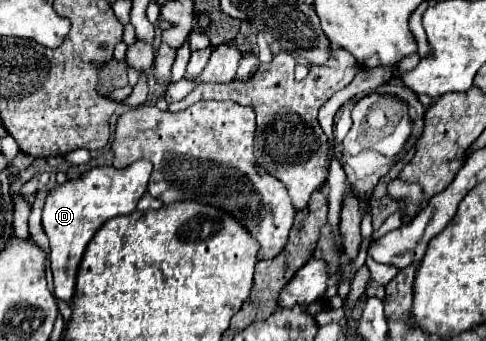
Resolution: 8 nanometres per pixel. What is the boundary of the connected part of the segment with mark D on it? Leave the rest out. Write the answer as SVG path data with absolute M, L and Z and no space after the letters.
M142 159L124 169L94 167L86 171L82 177L50 189L42 211L42 227L50 239L50 263L54 275L54 291L58 299L72 299L78 265L82 261L88 241L108 219L136 211L136 203L146 193L150 173L152 163Z

